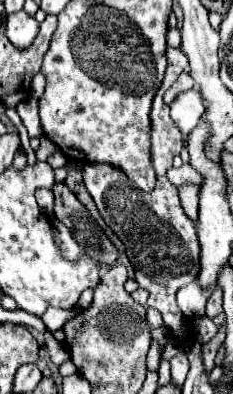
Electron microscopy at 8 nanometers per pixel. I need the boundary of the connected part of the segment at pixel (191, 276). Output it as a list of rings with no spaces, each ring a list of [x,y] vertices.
[[[167,46],[167,72],[163,84],[153,100],[151,120],[153,120],[153,136],[151,136],[151,158],[157,172],[157,188],[153,194],[139,190],[119,168],[109,164],[85,164],[83,166],[83,182],[93,196],[103,220],[109,228],[119,236],[125,244],[125,252],[129,262],[135,268],[135,280],[141,288],[149,290],[147,306],[161,312],[165,328],[179,340],[187,340],[191,334],[183,322],[183,312],[175,302],[175,292],[195,282],[195,274],[199,274],[199,242],[195,242],[195,222],[191,222],[179,200],[177,186],[167,180],[167,170],[173,168],[173,158],[181,154],[183,134],[179,126],[169,116],[169,106],[163,102],[165,90],[177,80],[177,76],[187,68],[187,56],[181,48]]]

